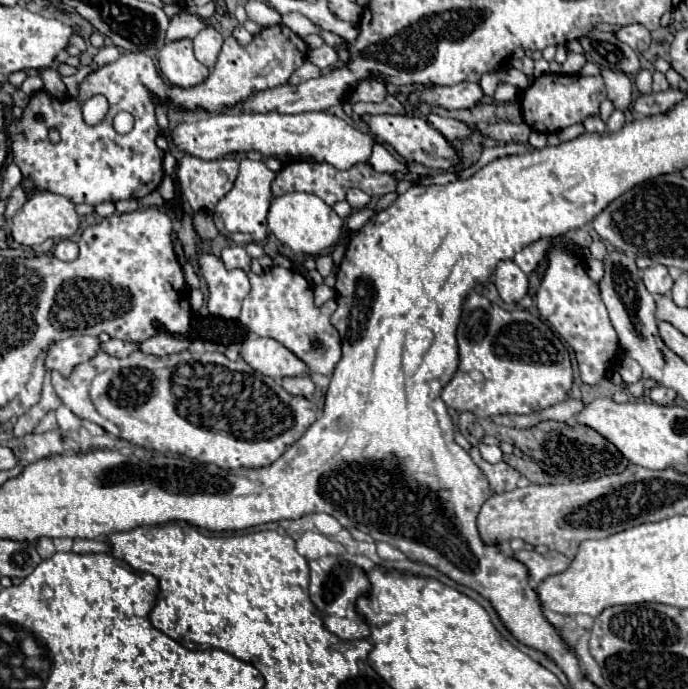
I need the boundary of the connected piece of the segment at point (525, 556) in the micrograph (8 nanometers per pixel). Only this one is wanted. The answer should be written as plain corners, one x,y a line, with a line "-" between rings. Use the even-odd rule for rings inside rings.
517,551
517,553
513,553
513,557
527,567
531,585
537,585
539,581
543,581
549,575
565,571
571,563
569,557
565,557
557,551
549,551
545,555
539,555
537,551

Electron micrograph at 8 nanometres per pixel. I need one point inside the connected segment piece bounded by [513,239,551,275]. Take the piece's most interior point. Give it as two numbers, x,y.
528,257

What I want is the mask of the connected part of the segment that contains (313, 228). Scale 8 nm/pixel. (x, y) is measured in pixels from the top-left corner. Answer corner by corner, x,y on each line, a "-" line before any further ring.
287,193
275,197
269,207
267,223
271,233
283,245
289,245
295,253
307,253
307,255
319,255
321,251
337,243
343,229
343,219
333,211
333,207
329,207
319,197
309,193

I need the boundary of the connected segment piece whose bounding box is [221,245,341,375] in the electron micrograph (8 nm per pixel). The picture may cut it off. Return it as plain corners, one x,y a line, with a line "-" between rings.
231,245
221,251
223,265
231,269
243,269
247,271
247,277
251,281
251,291
243,299
239,323
245,327
249,335
255,337
271,337
277,339
281,345
285,345
295,357
299,357
309,373
319,375
331,375
335,365
341,359
341,339
337,329
331,325
329,317
335,311
337,303
331,299
323,307
313,305
313,287
309,281
285,267
271,267
269,271
257,275
251,271
251,257
245,253
243,245

